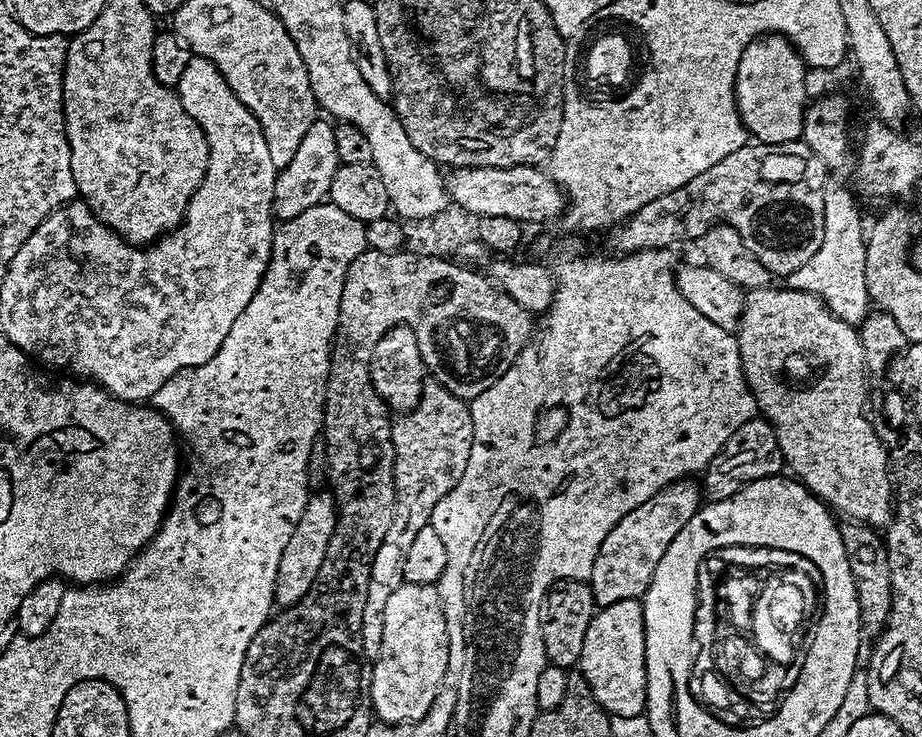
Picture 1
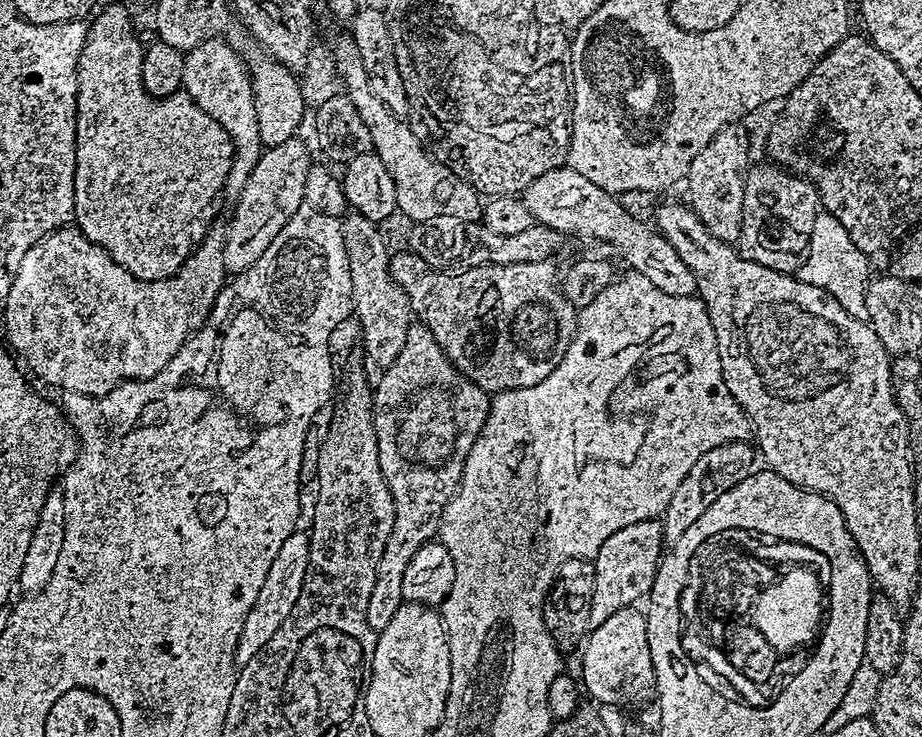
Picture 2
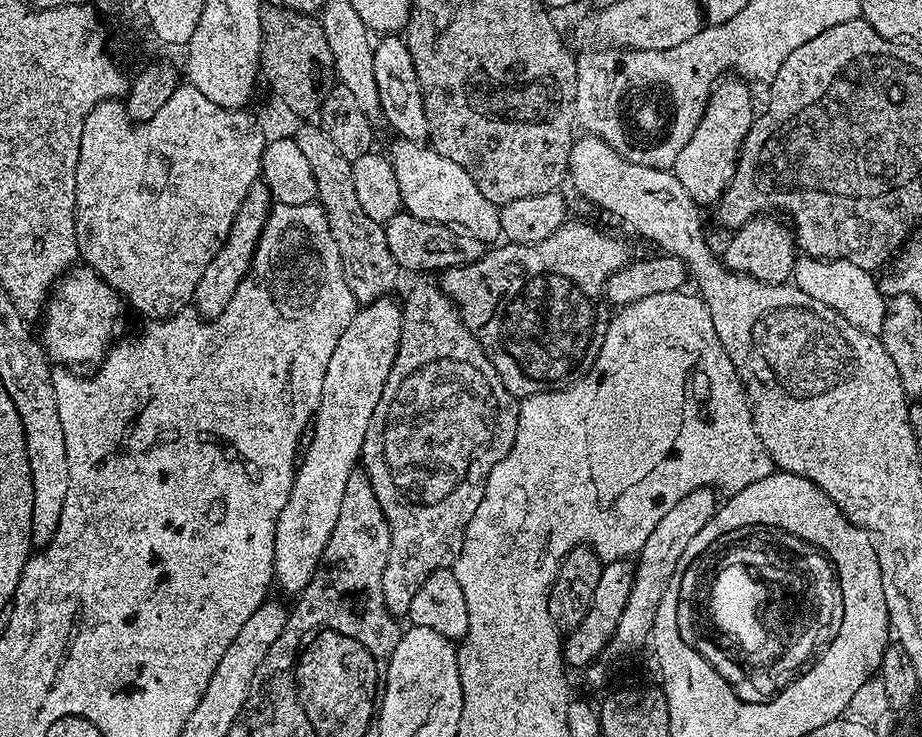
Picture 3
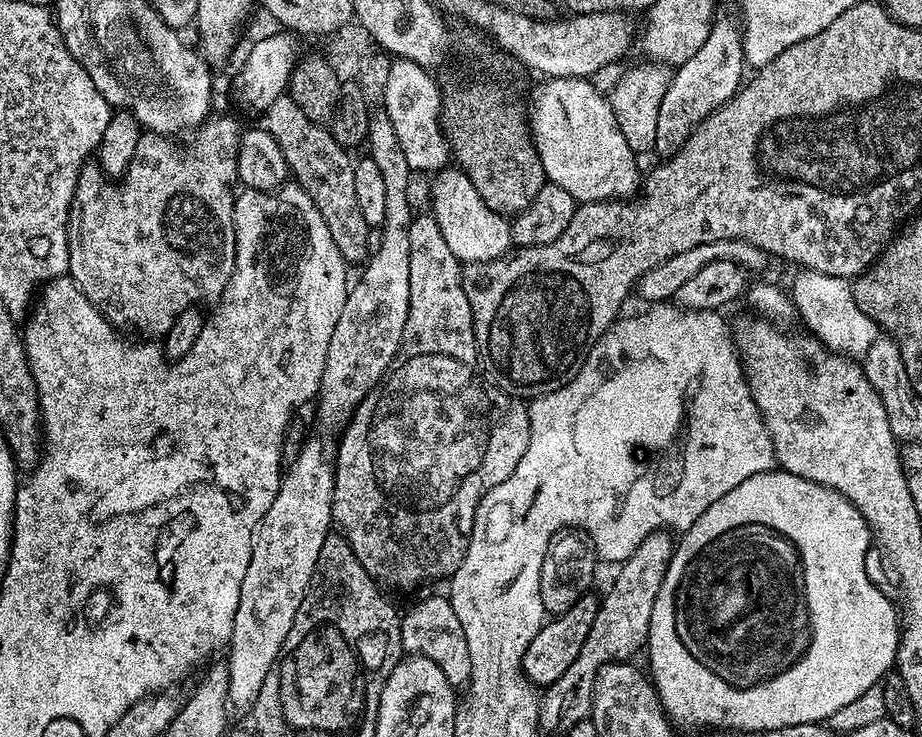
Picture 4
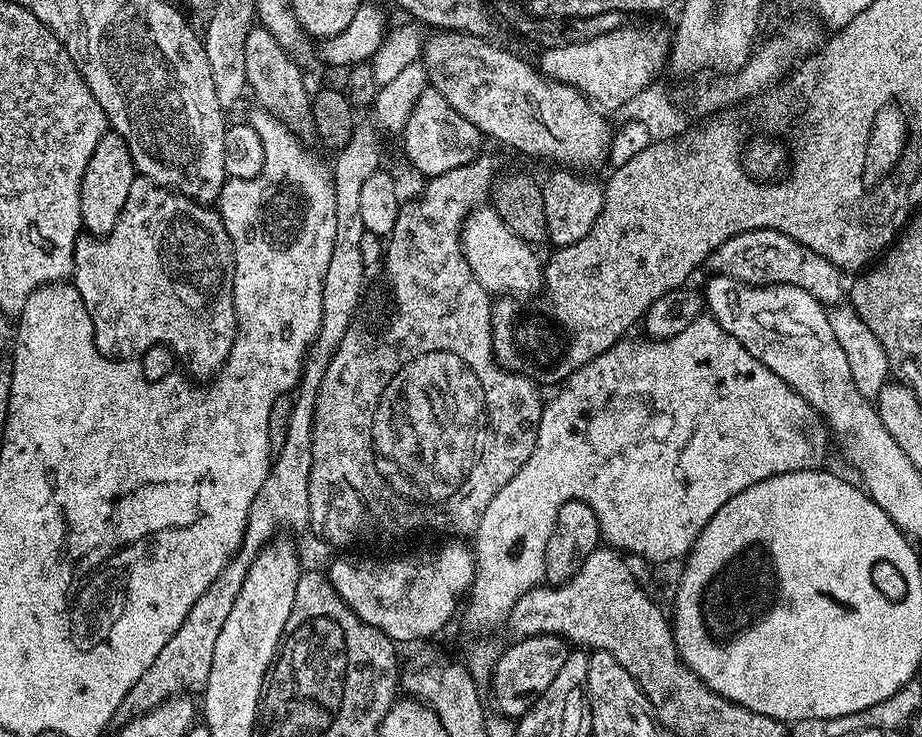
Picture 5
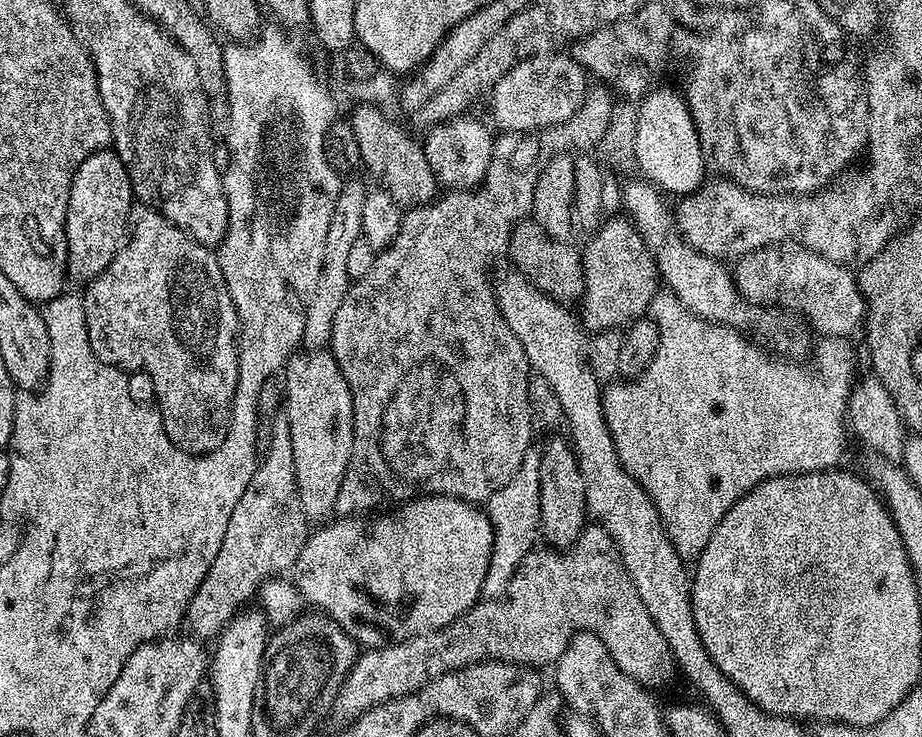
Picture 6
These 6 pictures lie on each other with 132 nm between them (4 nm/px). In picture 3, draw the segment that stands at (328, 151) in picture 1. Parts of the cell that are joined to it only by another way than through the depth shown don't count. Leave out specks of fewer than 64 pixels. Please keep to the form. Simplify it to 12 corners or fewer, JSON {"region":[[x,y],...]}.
{"region":[[249,189],[194,293],[201,317],[222,314],[248,275],[270,208]]}

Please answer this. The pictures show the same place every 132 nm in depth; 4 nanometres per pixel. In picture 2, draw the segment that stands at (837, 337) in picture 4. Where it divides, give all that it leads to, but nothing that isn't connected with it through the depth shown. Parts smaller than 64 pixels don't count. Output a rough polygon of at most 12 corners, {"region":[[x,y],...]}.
{"region":[[822,210],[796,276],[867,321],[867,253]]}

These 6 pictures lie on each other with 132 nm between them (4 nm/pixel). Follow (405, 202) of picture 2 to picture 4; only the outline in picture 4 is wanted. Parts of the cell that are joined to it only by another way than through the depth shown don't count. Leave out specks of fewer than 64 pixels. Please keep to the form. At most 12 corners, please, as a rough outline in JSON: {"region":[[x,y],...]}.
{"region":[[459,167],[439,169],[430,215],[464,264],[513,247],[509,221]]}

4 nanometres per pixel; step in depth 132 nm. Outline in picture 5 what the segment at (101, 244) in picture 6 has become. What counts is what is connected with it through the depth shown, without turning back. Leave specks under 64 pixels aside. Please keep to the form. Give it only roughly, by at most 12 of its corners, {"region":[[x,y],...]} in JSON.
{"region":[[98,138],[80,183],[80,223],[108,235],[137,176],[128,144]]}

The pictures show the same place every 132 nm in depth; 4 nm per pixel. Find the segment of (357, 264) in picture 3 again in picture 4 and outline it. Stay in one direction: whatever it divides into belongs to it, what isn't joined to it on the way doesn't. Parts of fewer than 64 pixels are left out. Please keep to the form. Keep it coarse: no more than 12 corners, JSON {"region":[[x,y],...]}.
{"region":[[292,97],[262,128],[285,155],[345,265],[370,255],[353,157]]}

